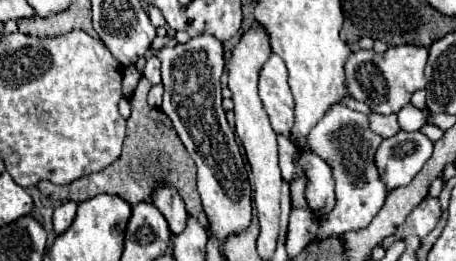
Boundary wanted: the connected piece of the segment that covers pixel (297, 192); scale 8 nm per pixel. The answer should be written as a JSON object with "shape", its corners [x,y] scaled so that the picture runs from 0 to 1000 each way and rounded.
{"shape":[[[669,674],[638,690],[638,789],[678,805],[673,766],[669,766],[669,720],[673,720],[673,682]]]}

